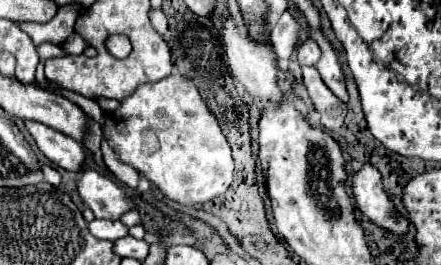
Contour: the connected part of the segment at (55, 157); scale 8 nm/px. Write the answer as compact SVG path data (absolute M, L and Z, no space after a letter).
M24 121L28 133L36 141L38 149L46 159L50 159L56 167L62 167L66 171L78 173L84 165L84 147L82 143L76 143L72 137L66 137L64 133L50 129L38 121Z

